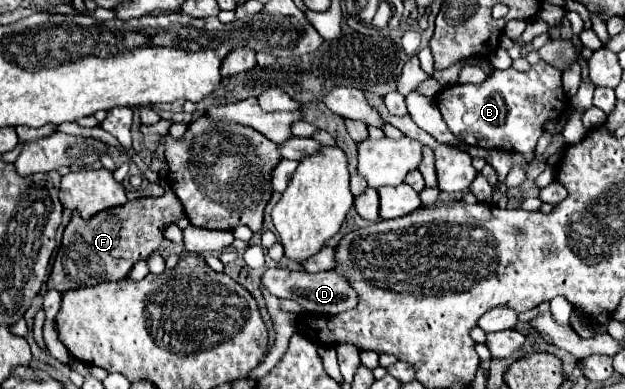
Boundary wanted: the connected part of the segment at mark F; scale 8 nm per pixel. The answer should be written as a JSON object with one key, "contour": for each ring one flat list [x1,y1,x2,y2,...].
{"contour":[[167,189,161,197,141,197,119,207,103,209,91,219,83,219,79,213,73,213,71,223,65,227,61,249,53,261,47,289,67,293,87,285,99,285,101,281,123,279,137,261,147,259,153,251,157,251,165,239,165,227,177,223,181,217,185,217,183,205,171,189]]}

